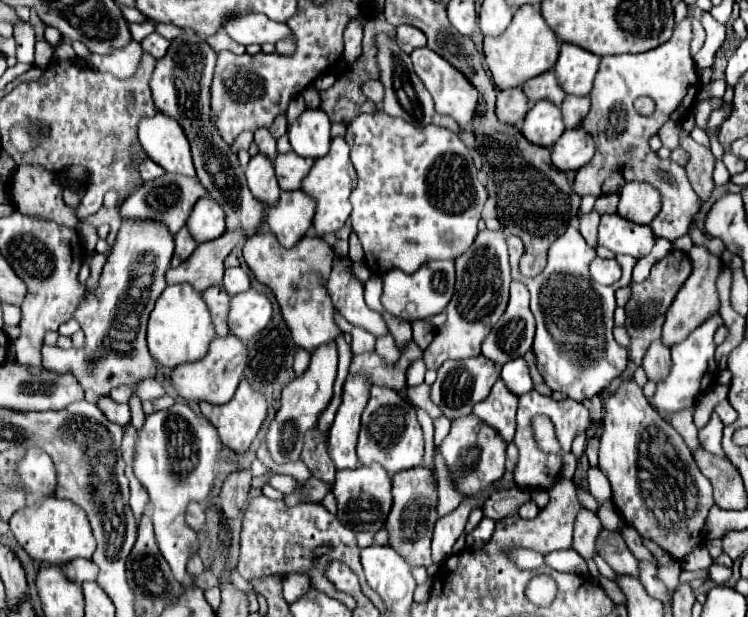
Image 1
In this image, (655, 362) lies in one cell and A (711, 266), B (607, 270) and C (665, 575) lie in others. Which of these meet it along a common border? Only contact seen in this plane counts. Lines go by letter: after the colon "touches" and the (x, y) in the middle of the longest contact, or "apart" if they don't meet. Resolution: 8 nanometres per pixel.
A: touches (664, 344)
B: apart
C: apart

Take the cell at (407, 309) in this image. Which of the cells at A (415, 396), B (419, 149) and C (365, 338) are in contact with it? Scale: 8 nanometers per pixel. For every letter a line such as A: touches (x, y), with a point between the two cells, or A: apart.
A: apart
B: touches (405, 271)
C: apart

